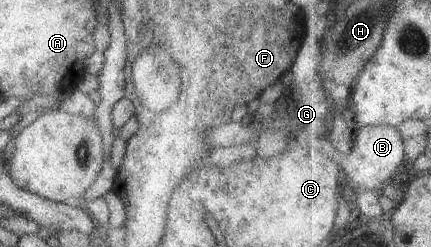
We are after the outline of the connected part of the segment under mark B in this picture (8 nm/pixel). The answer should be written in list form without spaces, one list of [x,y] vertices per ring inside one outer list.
[[[367,125],[356,132],[353,152],[349,155],[342,153],[335,147],[329,147],[329,155],[333,157],[347,172],[350,185],[359,186],[361,191],[373,191],[381,194],[387,182],[395,178],[397,168],[406,159],[406,146],[402,132],[396,126]]]

